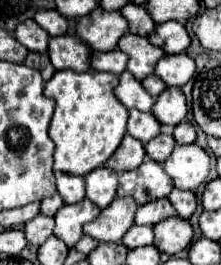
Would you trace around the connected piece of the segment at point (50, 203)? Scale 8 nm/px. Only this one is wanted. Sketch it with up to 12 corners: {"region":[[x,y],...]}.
{"region":[[58,193],[40,201],[40,213],[52,217],[62,205]]}

